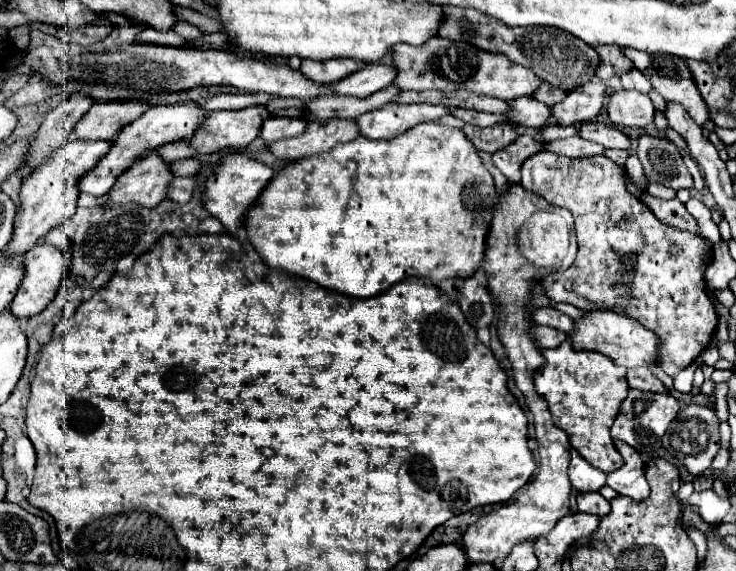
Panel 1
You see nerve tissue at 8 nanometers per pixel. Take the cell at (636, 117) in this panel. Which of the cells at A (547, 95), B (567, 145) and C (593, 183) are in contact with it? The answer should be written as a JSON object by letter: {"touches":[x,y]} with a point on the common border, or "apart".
{"A":"apart","B":"apart","C":"apart"}

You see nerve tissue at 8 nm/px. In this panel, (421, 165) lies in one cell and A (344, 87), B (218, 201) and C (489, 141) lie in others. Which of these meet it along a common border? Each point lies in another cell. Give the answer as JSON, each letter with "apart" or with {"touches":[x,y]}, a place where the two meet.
{"A":"apart","B":{"touches":[256,198]},"C":{"touches":[470,140]}}

